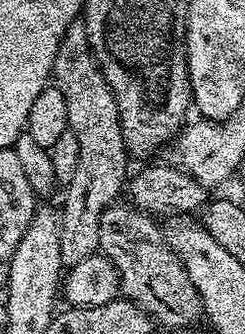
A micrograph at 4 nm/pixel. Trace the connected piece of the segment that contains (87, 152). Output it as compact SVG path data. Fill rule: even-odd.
M81 21L73 22L61 38L53 62L52 78L66 102L68 133L79 144L76 172L71 182L64 186L66 195L60 205L60 260L63 267L69 268L85 257L99 253L98 229L102 213L115 205L117 198L114 197L121 190L123 193L128 182L128 151L120 128L115 96L90 51L86 27Z

